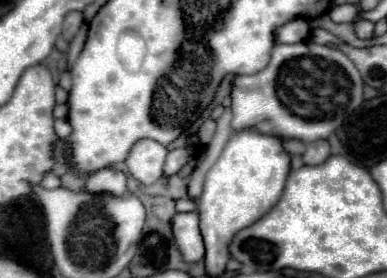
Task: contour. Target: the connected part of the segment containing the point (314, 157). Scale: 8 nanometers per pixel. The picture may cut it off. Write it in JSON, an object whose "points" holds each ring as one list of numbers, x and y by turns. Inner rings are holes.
{"points":[[316,142,316,144,310,144,310,146,308,146,308,150,304,152,302,160,304,160,304,164,308,164,308,166,316,166,316,164,322,164,328,156,330,156,330,146,328,146,328,142]]}

